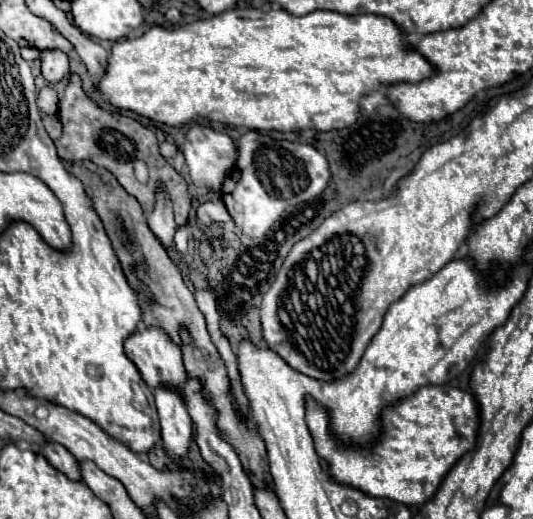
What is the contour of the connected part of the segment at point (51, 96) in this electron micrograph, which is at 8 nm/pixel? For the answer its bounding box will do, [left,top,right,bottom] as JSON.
[37,85,57,115]

